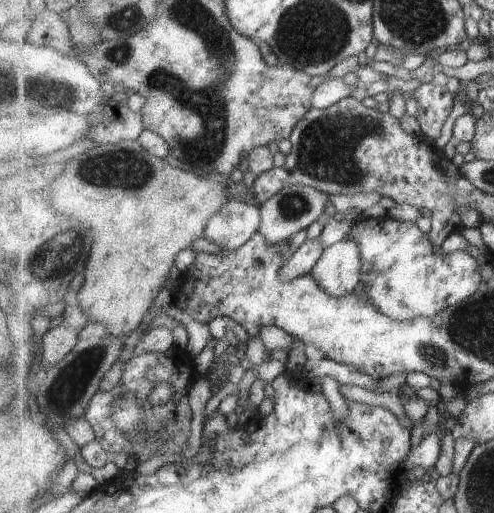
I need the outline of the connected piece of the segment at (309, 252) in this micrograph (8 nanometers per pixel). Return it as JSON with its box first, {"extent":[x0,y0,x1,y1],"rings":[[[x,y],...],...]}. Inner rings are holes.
{"extent":[282,238,325,281],"rings":[[[319,238],[308,240],[282,268],[282,279],[284,281],[294,281],[299,277],[311,275],[312,270],[321,260],[325,249]]]}

